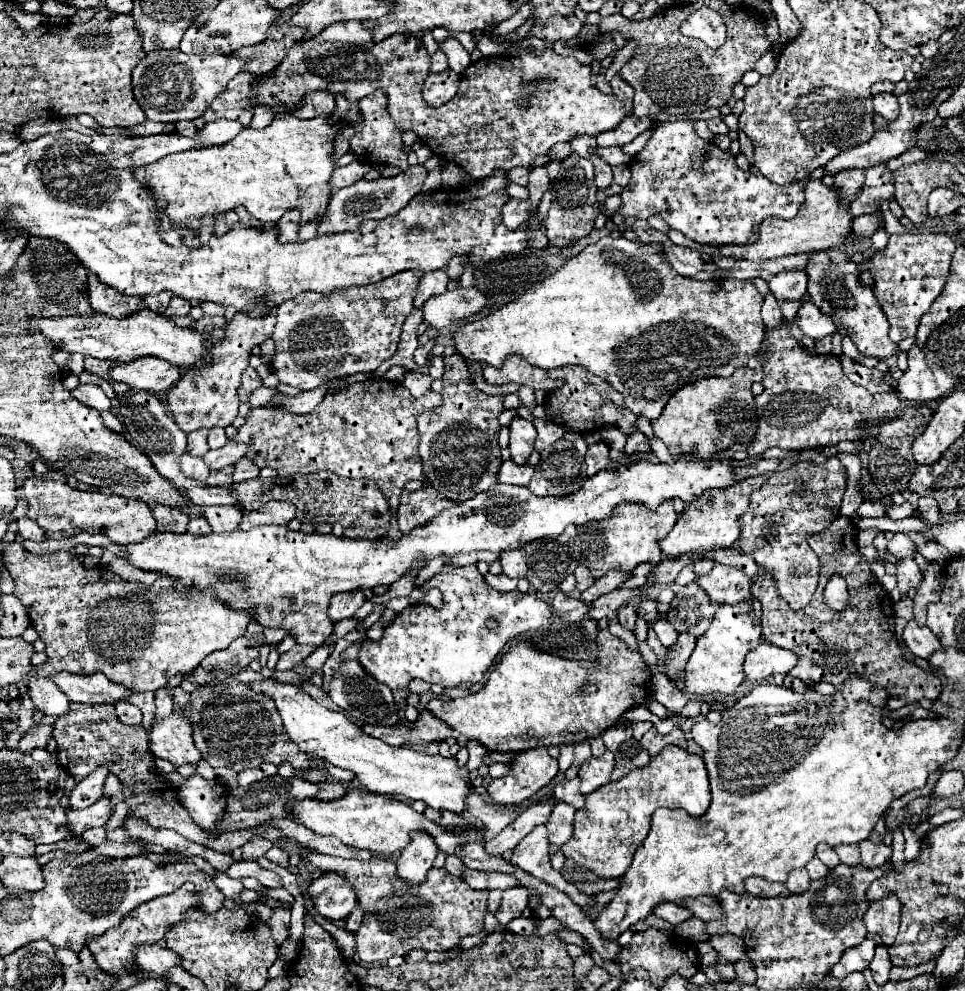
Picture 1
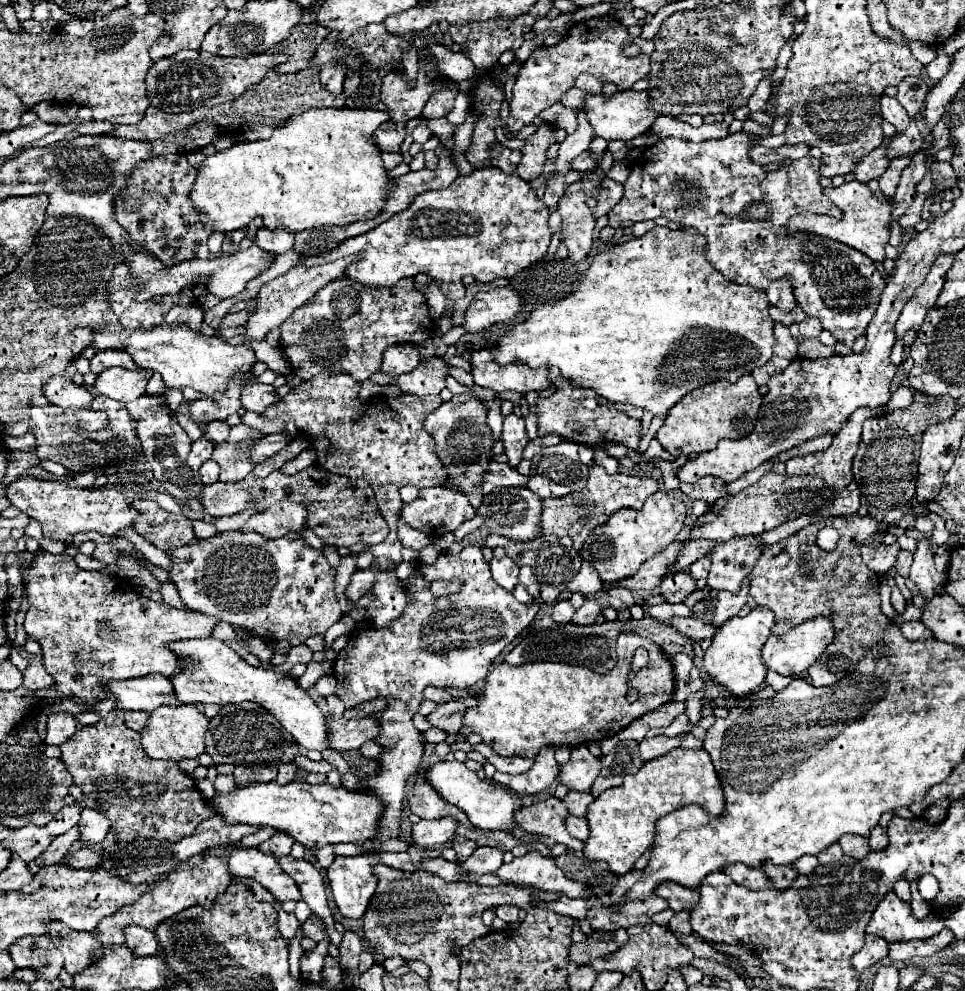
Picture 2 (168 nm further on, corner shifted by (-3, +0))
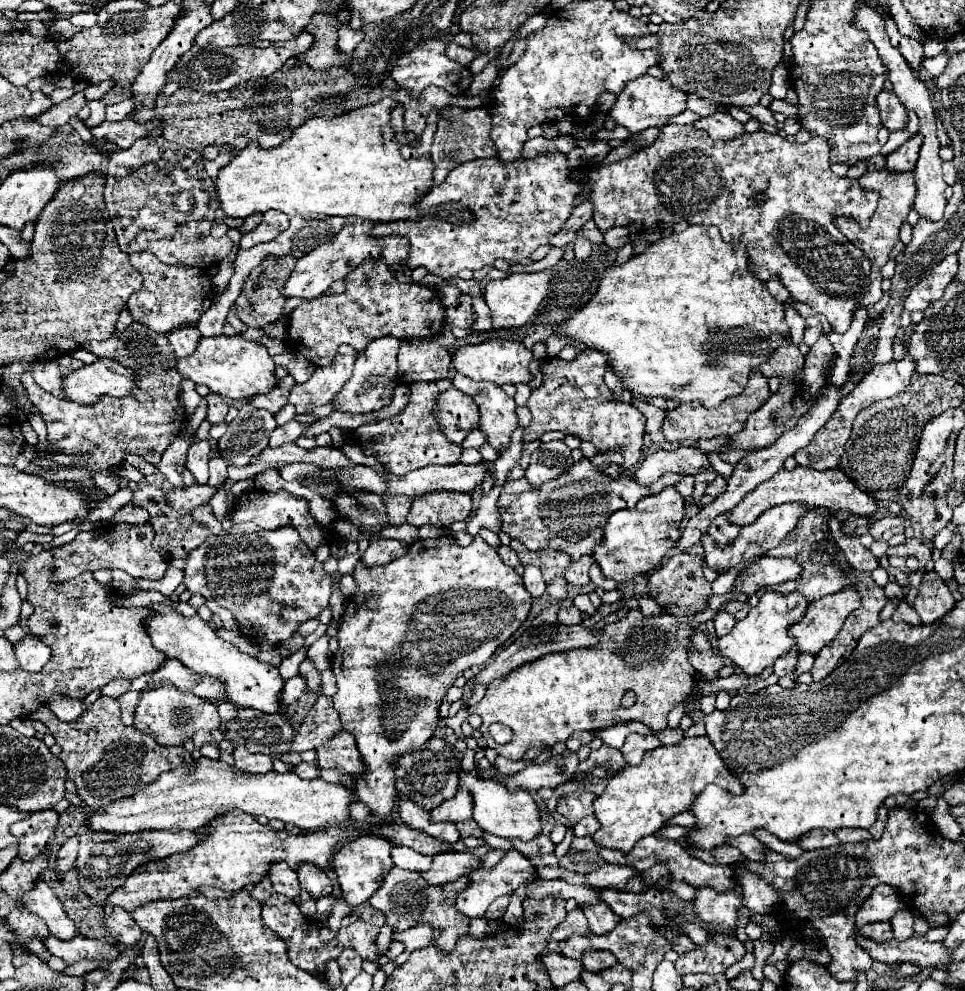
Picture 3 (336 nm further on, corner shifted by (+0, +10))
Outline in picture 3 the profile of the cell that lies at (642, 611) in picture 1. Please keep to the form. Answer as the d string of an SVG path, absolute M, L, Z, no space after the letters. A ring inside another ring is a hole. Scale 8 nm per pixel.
M717 612L715 618L713 618L713 624L715 624L715 632L717 632L719 636L725 636L725 634L731 632L731 628L735 626L735 618L733 618L733 614L729 614L729 612Z

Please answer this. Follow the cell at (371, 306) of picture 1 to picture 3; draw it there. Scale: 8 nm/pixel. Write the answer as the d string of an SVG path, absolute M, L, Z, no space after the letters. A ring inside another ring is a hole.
M369 258L345 276L345 292L321 294L291 310L287 348L293 354L303 354L315 366L327 366L333 362L341 344L365 352L365 346L381 336L397 336L401 340L435 336L443 328L443 316L445 306L435 290L417 284L401 284L383 260Z

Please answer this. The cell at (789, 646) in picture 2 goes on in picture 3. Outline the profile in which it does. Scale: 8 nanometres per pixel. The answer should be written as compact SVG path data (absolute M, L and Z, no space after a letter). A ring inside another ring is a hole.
M851 586L811 602L805 616L789 628L789 634L795 638L795 648L801 654L817 654L833 640L833 636L837 636L849 612L859 604L859 594ZM807 618L811 618L811 622Z

